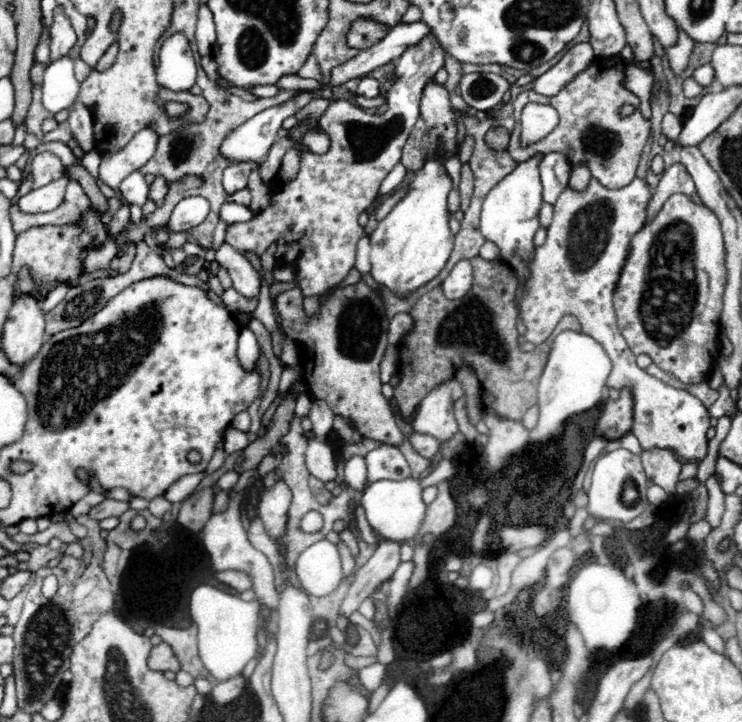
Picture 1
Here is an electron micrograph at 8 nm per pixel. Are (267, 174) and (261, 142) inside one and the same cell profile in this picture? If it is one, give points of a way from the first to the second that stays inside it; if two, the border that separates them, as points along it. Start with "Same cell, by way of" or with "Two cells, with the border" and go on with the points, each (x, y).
Two cells, with the border (261, 163), (261, 161), (264, 161), (265, 157), (267, 157), (267, 155), (270, 153), (270, 148), (272, 148), (272, 146), (277, 142), (278, 138)

